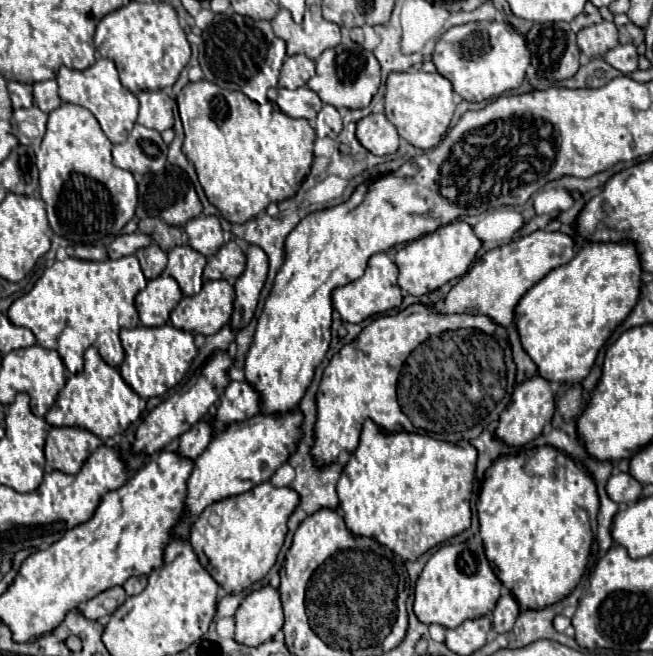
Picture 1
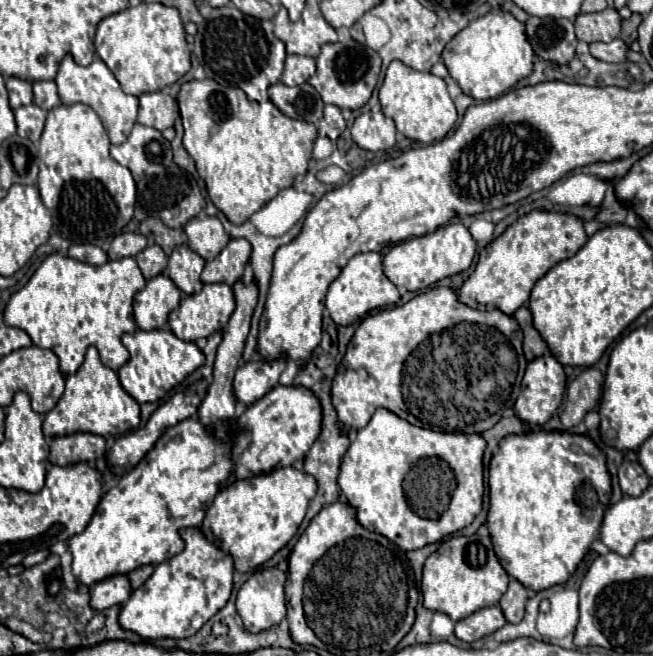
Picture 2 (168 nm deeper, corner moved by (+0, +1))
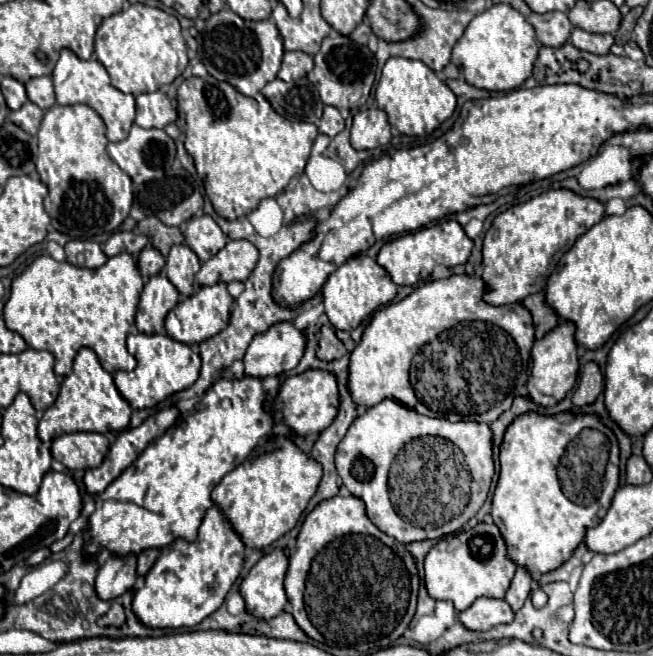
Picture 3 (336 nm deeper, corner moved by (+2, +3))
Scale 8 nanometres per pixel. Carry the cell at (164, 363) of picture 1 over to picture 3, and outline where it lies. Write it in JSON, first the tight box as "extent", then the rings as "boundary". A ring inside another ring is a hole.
{"extent":[114,333,200,409],"boundary":[[[132,333],[128,335],[128,351],[136,357],[136,369],[134,371],[116,371],[114,383],[120,395],[134,409],[154,407],[156,403],[164,401],[168,395],[190,387],[200,375],[200,355],[194,353],[190,345],[180,343],[168,335]]]}

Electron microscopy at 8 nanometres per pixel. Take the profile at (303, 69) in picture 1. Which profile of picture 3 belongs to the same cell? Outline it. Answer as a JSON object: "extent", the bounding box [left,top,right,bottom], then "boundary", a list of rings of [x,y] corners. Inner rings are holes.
{"extent":[278,51,312,81],"boundary":[[[286,51],[282,59],[282,67],[278,71],[278,79],[282,81],[294,81],[300,77],[306,77],[312,71],[312,55],[302,51]]]}

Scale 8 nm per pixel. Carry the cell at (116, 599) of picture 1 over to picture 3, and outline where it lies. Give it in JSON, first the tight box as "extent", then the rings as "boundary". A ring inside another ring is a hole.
{"extent":[96,555,136,601],"boundary":[[[128,555],[124,559],[110,557],[96,575],[96,593],[100,599],[110,601],[130,591],[136,581],[136,557]]]}

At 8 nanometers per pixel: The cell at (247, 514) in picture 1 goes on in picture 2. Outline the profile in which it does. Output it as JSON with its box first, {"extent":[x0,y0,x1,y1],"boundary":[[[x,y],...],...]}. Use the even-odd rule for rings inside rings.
{"extent":[202,467,316,571],"boundary":[[[276,467],[270,473],[238,479],[214,497],[206,511],[202,531],[214,535],[216,543],[234,557],[236,571],[254,571],[294,537],[316,487],[312,475],[294,467]]]}

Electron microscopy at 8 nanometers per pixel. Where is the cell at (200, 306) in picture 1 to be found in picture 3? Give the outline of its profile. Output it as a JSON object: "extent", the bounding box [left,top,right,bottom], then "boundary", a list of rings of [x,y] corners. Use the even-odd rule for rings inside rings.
{"extent":[166,283,232,345],"boundary":[[[216,283],[210,287],[202,287],[198,293],[186,297],[182,303],[178,303],[166,317],[166,329],[168,335],[176,341],[182,341],[186,345],[192,343],[200,343],[204,339],[210,339],[212,335],[220,333],[230,319],[230,305],[232,305],[232,297],[226,289],[226,283]]]}

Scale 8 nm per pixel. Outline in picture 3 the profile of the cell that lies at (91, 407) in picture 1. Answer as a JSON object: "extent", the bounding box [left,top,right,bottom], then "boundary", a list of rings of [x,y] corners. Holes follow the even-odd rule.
{"extent":[38,347,132,443],"boundary":[[[84,347],[78,351],[74,359],[72,373],[62,381],[60,395],[56,397],[54,405],[44,411],[44,417],[38,423],[38,437],[44,443],[48,443],[58,435],[74,431],[94,431],[94,433],[122,431],[128,427],[130,415],[132,407],[116,389],[112,375],[100,365],[96,353]]]}

